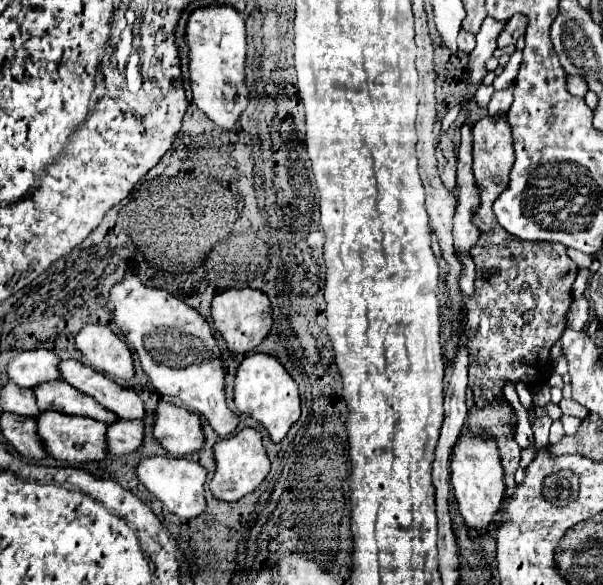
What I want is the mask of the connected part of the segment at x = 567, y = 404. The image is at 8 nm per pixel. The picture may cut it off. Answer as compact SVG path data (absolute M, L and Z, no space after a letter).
M561 400L559 408L561 408L563 416L577 416L577 418L583 416L583 406L577 404L577 402L573 402L573 400Z

